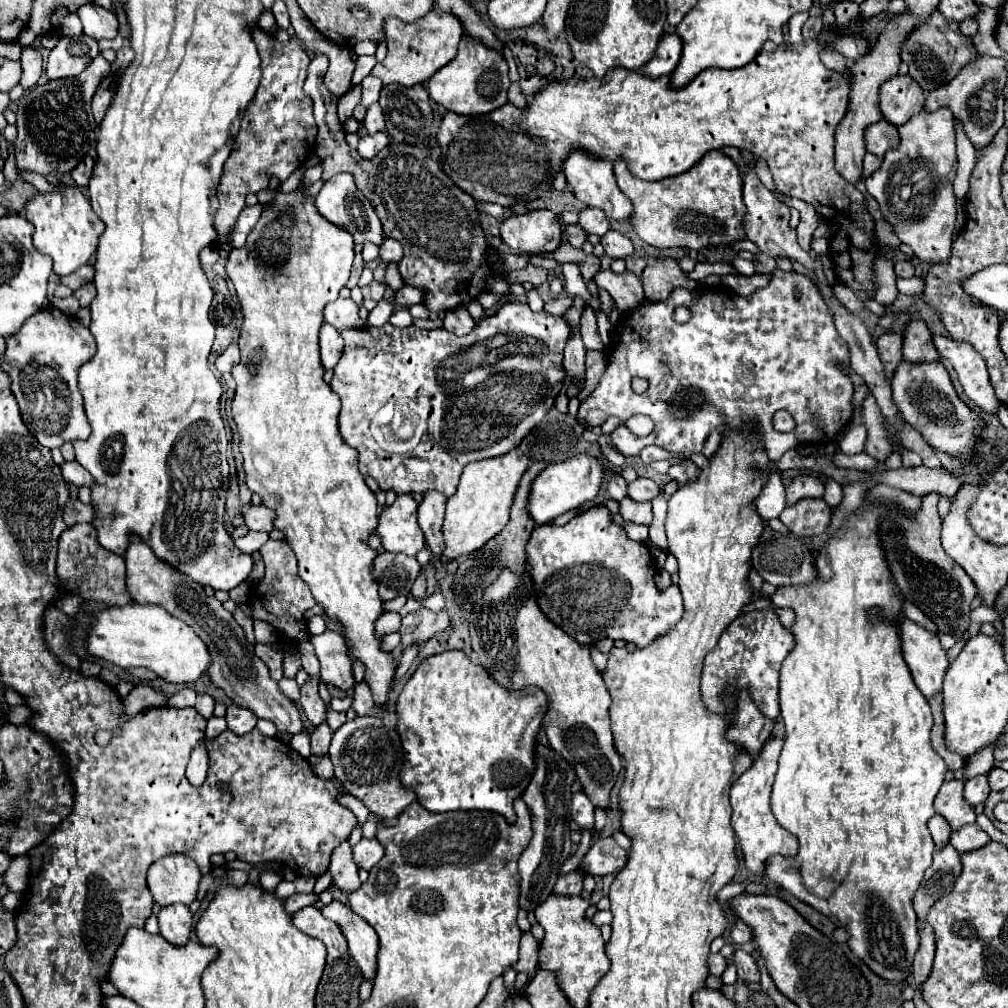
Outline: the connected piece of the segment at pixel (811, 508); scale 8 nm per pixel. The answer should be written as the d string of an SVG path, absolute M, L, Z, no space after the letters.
M801 499L793 507L783 509L779 519L797 537L815 537L827 531L833 511L823 499Z

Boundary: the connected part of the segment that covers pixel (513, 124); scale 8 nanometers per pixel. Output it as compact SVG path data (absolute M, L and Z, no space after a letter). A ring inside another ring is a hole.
M815 37L799 45L775 45L767 41L749 65L739 69L705 69L685 89L679 91L669 87L669 77L649 79L637 71L613 69L603 79L569 77L545 85L533 95L531 103L525 109L507 103L481 117L445 113L437 133L437 141L441 147L441 167L445 171L443 157L449 157L453 159L455 175L459 179L483 185L473 187L475 201L489 201L493 199L493 195L501 193L527 203L539 199L549 189L549 185L553 185L553 177L563 169L565 159L573 149L581 149L593 159L601 161L623 159L629 171L643 181L661 181L681 175L689 171L711 149L721 149L727 145L745 149L767 161L773 181L781 193L811 203L817 213L833 225L835 233L831 237L831 259L835 263L837 277L841 283L855 289L863 299L869 299L873 297L875 289L871 281L871 265L879 253L879 243L873 233L873 219L863 209L863 195L855 189L855 185L847 183L835 171L833 153L833 133L837 123L845 115L849 85L845 77L837 75L835 71L827 71L827 67L819 59L821 49L827 49L823 37ZM501 127L529 133L531 137L535 133L535 139L529 139L529 135L509 135L509 131L501 131Z

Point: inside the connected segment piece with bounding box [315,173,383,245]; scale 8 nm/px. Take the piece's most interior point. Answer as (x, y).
(339, 201)

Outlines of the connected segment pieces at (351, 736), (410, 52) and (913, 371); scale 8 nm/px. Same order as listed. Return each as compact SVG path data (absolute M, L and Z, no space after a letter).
M371 715L347 721L333 733L329 757L335 767L335 779L347 789L349 795L357 797L373 815L381 819L393 819L411 801L415 801L415 793L405 789L399 781L403 749L393 721L389 721L387 725L383 719Z
M429 11L429 15L421 17L417 23L403 23L397 17L385 19L387 31L387 57L385 61L377 63L371 75L379 77L383 83L403 83L407 87L415 83L425 83L439 67L447 65L453 55L457 55L457 43L463 35L461 23L457 23L455 15L443 11Z
M901 361L891 379L891 393L893 403L897 403L897 409L901 411L901 417L909 425L913 425L923 435L923 439L931 443L933 449L939 449L959 459L963 465L977 467L979 453L975 445L979 435L987 429L987 423L959 399L951 383L951 377L941 361L933 363Z

